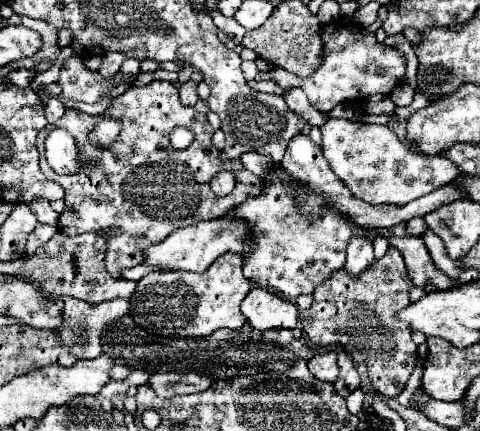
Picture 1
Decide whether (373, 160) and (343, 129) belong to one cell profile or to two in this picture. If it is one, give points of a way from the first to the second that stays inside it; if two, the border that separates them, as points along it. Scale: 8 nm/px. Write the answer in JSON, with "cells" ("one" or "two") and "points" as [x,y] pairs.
{"cells":"one","points":[[373,158]]}

